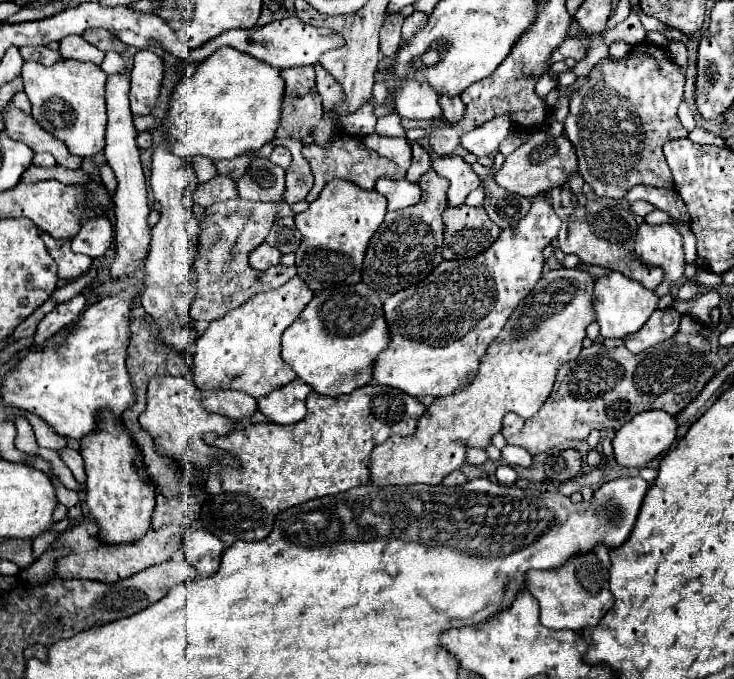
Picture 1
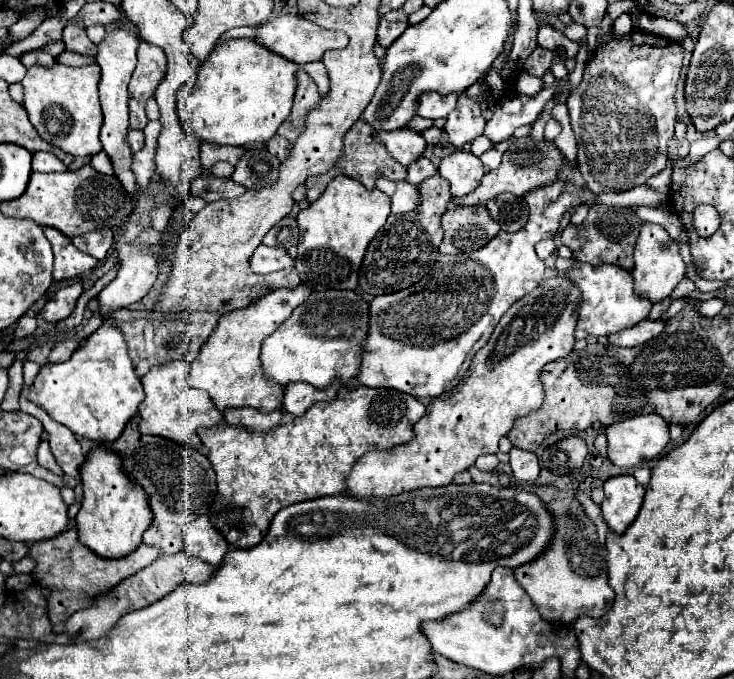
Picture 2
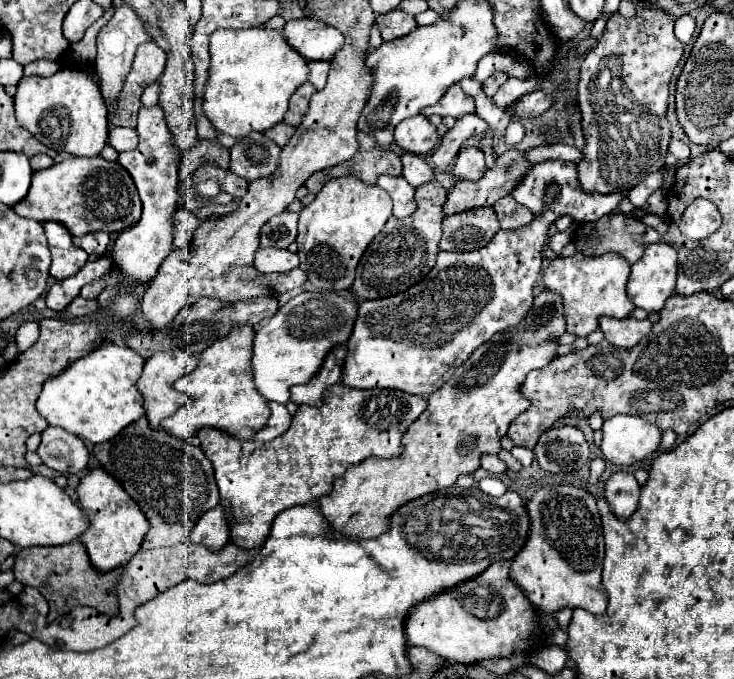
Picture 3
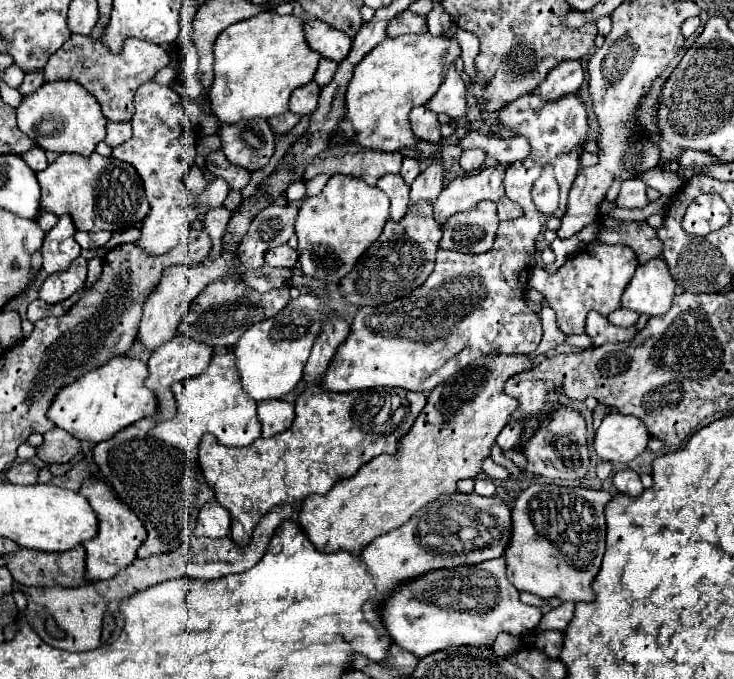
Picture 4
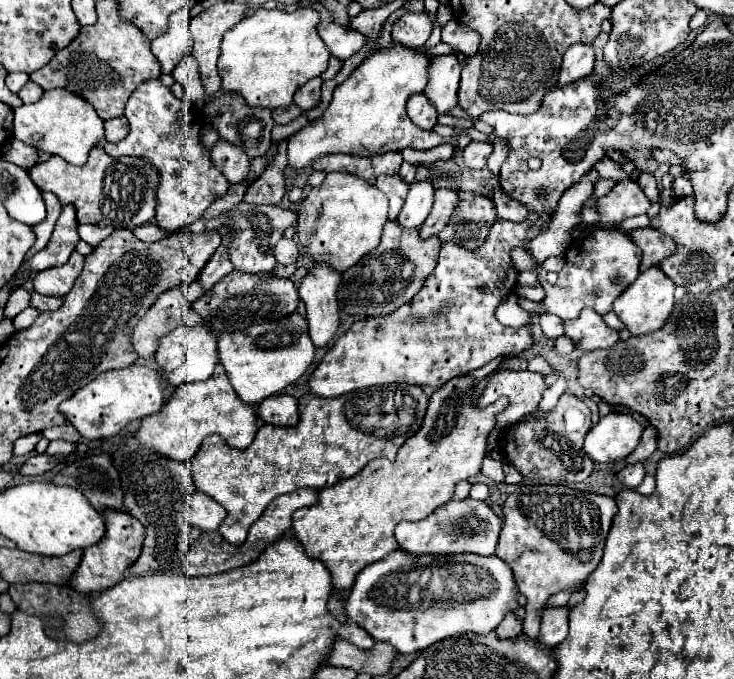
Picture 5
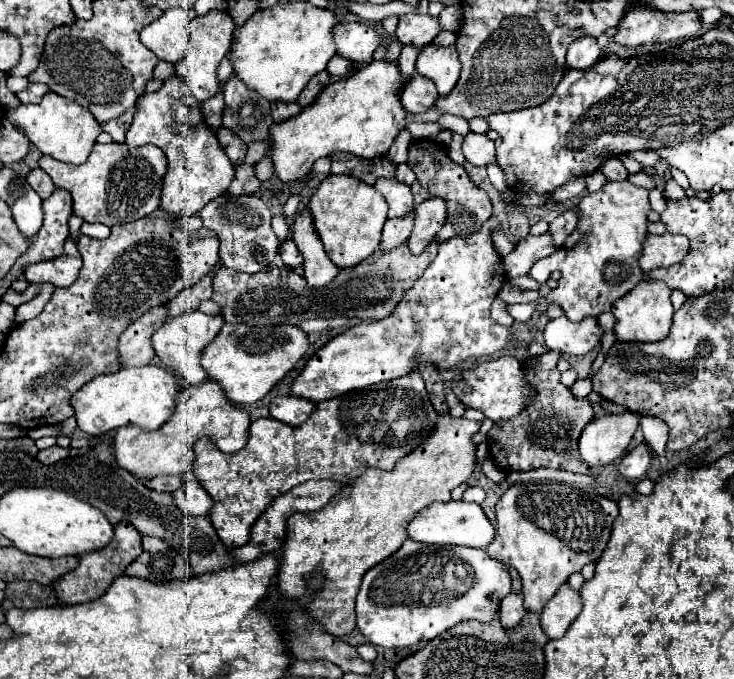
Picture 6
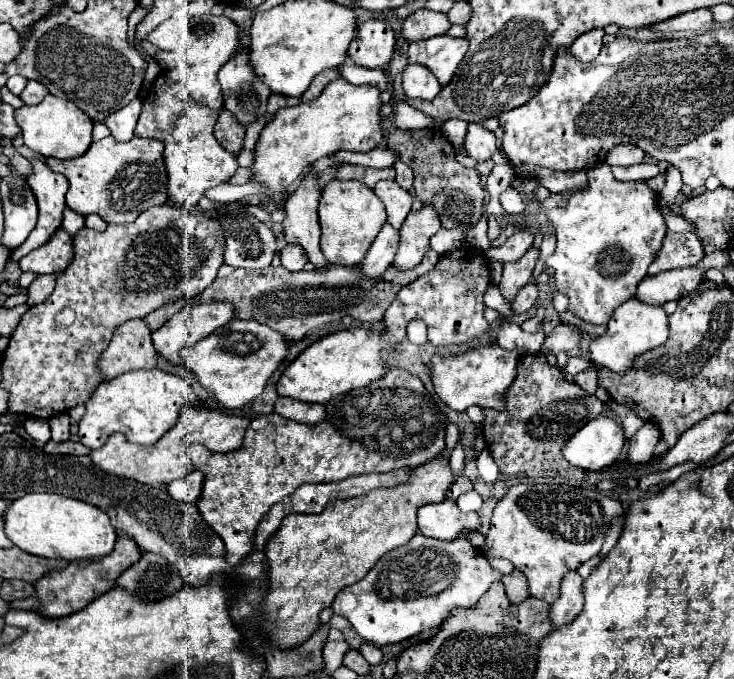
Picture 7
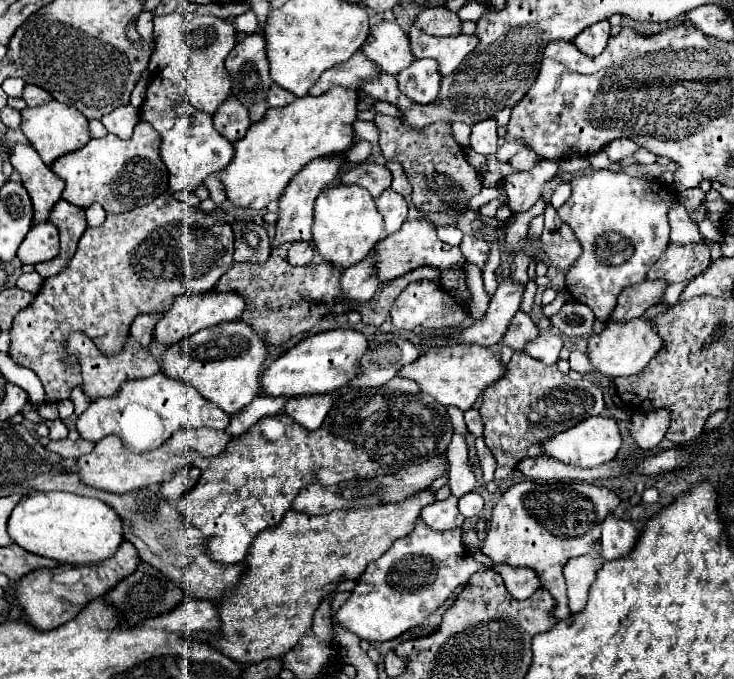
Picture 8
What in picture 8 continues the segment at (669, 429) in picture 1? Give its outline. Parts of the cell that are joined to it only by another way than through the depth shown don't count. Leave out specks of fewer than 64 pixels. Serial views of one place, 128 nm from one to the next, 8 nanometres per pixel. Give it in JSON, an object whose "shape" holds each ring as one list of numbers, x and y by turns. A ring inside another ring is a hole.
{"shape":[[594,416,590,420,576,424,574,428,568,428,564,432,558,432,550,438,540,440,540,448,542,448,544,456,554,458,558,462,564,462,570,466,580,466,580,468,594,468,604,462,610,462,616,456,620,442,622,442,622,438,620,438,620,430,618,430,618,424,614,418]]}

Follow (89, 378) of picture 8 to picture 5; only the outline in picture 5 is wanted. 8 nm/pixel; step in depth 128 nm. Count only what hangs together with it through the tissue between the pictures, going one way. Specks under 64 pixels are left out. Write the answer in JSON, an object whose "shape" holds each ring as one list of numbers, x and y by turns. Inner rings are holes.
{"shape":[[182,284,180,288,164,292,156,300,156,304,152,304,152,308,138,320,132,332,132,346,138,358,146,360,154,356,160,336,176,328,180,320,188,328,203,324,203,319,192,310,188,300,184,298,186,289,187,285]]}

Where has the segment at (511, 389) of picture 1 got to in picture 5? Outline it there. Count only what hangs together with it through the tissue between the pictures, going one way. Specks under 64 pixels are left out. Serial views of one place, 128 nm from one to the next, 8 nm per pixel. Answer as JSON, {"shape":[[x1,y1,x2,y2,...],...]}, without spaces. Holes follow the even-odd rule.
{"shape":[[458,376,448,380,444,386,440,386,430,398,422,428,402,444,394,462,386,458,372,460,356,476,348,480,340,480,332,488,324,488,314,506,294,512,292,516,294,538,304,546,310,558,318,556,318,560,324,562,332,574,332,594,328,600,328,610,340,624,348,620,344,610,344,596,350,592,358,572,368,564,386,558,390,552,398,548,394,536,396,524,402,520,414,520,414,522,424,520,436,508,450,502,450,498,454,496,454,486,458,482,468,480,480,472,482,458,486,454,486,438,490,430,496,426,496,412,502,412,508,406,508,400,498,400,488,408,476,408,472,406,472,398,476,396,472,384,474,380,470,376]]}

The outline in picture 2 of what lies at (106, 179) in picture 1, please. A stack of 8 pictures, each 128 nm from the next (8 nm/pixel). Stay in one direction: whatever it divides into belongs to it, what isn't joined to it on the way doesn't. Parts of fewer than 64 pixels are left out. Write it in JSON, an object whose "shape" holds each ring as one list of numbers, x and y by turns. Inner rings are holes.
{"shape":[[98,152,96,156,92,156,90,164,92,164,98,172,102,172,102,174,114,174,114,172,112,172,112,162,110,162,110,158,108,158,106,152]]}

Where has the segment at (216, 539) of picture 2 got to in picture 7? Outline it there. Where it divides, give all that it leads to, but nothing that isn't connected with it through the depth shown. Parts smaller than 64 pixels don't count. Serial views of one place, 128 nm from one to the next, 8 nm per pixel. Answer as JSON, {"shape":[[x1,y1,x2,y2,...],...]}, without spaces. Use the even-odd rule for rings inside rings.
{"shape":[[192,470,188,476,168,484,168,494,186,504,196,504,200,498,200,490,202,490,202,472,198,470]]}

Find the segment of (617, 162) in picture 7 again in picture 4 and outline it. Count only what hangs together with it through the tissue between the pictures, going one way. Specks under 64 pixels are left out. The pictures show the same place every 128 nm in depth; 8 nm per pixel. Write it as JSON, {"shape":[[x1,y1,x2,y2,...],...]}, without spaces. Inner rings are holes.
{"shape":[[682,150,682,154,678,156,678,164,680,166,692,166,692,164,718,164,718,160,712,160,708,154,704,152,696,152,696,150]]}

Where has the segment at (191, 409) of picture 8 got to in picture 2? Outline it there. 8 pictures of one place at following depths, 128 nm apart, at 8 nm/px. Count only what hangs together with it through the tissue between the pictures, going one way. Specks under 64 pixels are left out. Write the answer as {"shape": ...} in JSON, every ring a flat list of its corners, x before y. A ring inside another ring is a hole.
{"shape":[[104,322,70,360,40,368,30,390,30,400,46,410,52,420,68,426,82,438,96,442,116,440,128,420,138,414,138,404,144,400,142,384,134,372,122,332]]}

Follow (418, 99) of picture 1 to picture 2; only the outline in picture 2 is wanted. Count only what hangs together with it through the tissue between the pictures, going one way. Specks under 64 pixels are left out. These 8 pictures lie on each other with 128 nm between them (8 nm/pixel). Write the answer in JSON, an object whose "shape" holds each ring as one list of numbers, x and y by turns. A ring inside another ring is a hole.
{"shape":[[436,92,424,94,420,96,420,108,418,108,418,116,422,118,446,118,452,110,456,110,458,104,458,94,448,94,448,96,440,96]]}

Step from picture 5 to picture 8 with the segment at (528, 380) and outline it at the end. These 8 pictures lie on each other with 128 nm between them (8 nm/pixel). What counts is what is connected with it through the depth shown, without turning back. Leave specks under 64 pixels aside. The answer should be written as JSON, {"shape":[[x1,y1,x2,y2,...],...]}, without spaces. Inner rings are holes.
{"shape":[[516,312,516,316,512,318,512,324,508,326,506,336,500,342,508,344,514,350,522,350,524,344,536,336,538,336,538,328,532,322,532,318,524,312],[470,344,436,348,436,352,424,352,418,360,400,368,398,376,414,380,424,394,430,394,442,406,458,406,462,412,466,412,476,402,478,394,504,374,504,366,500,366,500,348,502,344,494,344,490,348]]}

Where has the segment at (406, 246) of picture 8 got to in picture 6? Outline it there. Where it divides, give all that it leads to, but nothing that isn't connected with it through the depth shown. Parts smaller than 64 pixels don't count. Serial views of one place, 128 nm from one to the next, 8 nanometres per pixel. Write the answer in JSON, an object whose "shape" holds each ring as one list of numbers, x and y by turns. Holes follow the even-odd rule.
{"shape":[[428,198,414,208,414,230,408,238,408,248,414,256,422,254,426,244,430,244,436,232,444,226,446,204,440,198]]}

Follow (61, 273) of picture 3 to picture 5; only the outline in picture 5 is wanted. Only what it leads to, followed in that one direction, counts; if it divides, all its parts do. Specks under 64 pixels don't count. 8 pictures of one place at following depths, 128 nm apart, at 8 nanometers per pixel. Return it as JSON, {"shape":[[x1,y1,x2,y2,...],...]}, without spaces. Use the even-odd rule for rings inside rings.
{"shape":[[72,204,62,206,62,214,56,220,56,226,54,226,48,246,44,250,40,250,38,254,34,254,30,260,26,260,22,268,28,272,38,272,38,270,66,264,70,254,76,248,76,242,80,240,76,226,78,226,78,222,76,222,74,206]]}

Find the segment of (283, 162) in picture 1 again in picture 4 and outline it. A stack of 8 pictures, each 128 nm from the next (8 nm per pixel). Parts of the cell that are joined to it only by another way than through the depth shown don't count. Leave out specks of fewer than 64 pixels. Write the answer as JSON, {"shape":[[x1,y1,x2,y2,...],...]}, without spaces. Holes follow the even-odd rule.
{"shape":[[284,112,284,114,268,120,268,124,272,126,272,130,274,130,276,134,284,134,284,132,292,130,292,128,298,124,298,120,300,120,298,114,294,114,294,112]]}

